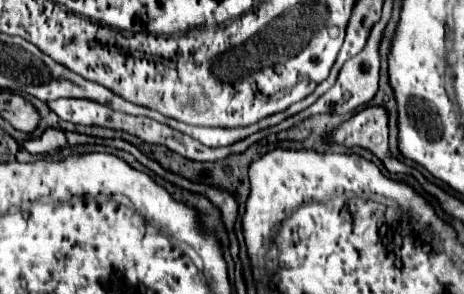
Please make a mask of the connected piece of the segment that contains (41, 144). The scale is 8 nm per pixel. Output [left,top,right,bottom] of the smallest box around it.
[22,127,68,155]

